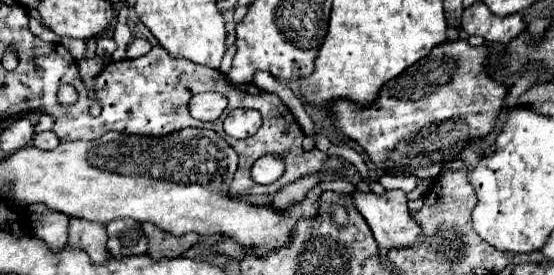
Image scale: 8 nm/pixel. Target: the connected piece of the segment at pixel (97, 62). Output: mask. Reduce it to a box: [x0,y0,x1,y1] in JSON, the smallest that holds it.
[78,57,112,97]

